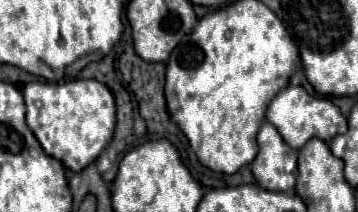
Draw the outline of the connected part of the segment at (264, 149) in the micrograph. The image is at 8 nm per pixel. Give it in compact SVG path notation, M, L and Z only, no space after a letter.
M268 121L258 131L258 147L260 151L252 161L252 173L258 185L270 191L294 193L298 177L298 155L284 143L278 129Z

